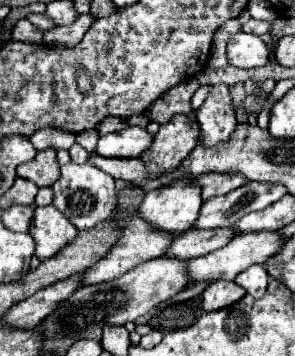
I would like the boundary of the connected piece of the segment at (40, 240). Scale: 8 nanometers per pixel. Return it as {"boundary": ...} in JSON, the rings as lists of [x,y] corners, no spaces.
{"boundary":[[[54,205],[34,209],[30,235],[36,241],[36,257],[40,261],[54,257],[76,233],[78,229]]]}

